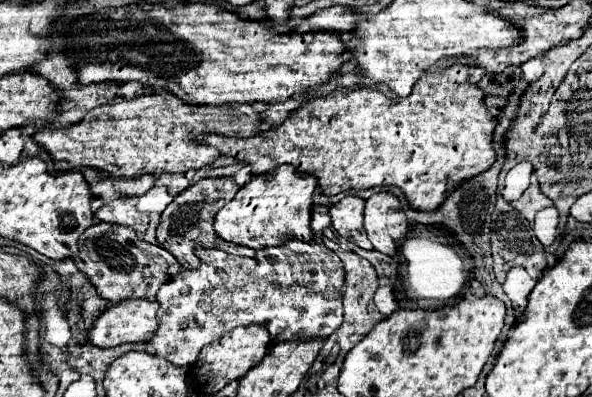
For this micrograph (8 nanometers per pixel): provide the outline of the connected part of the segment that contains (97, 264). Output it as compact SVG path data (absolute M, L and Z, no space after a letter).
M99 222L83 232L79 240L79 254L73 260L91 280L97 294L109 302L119 302L125 298L145 298L155 302L159 286L181 270L175 256L159 244L145 242L133 228L107 222Z

